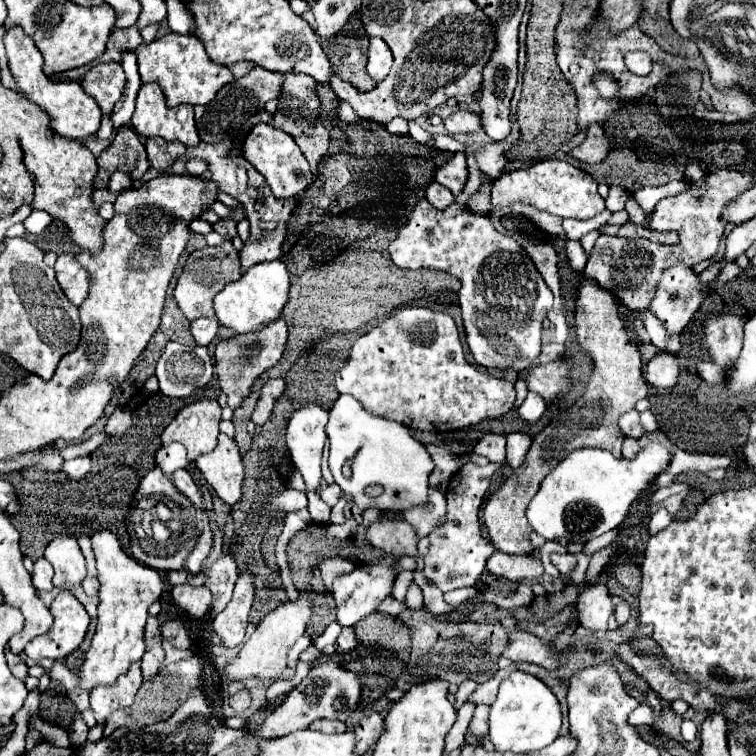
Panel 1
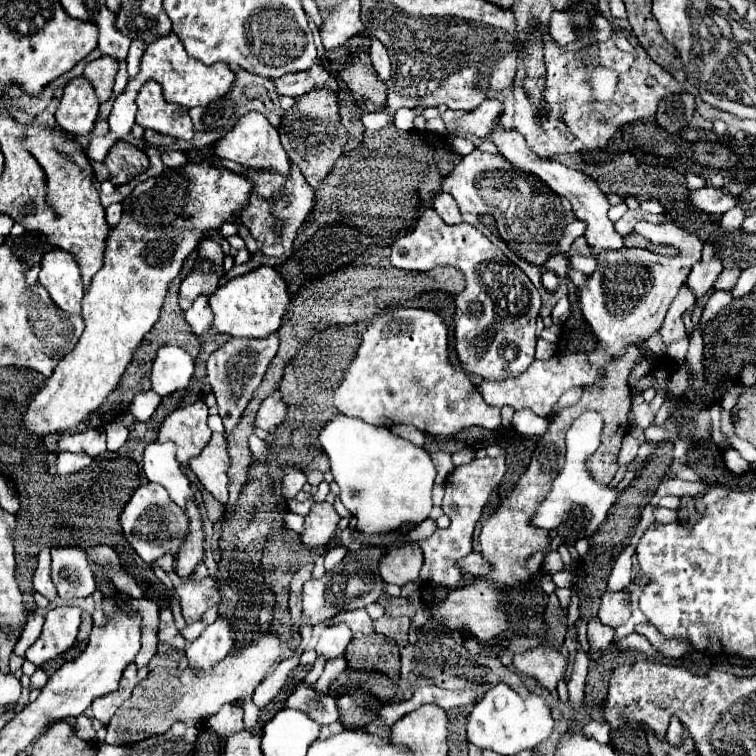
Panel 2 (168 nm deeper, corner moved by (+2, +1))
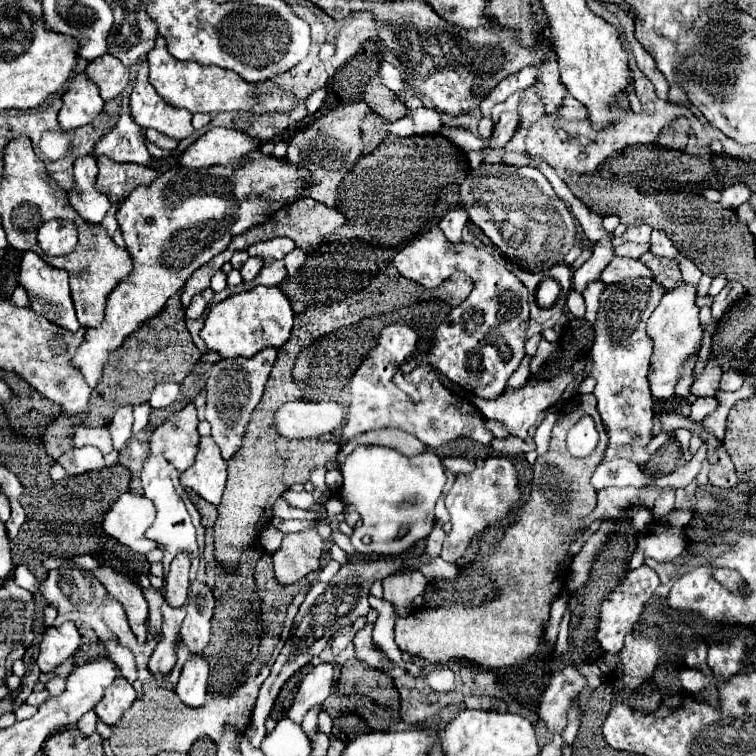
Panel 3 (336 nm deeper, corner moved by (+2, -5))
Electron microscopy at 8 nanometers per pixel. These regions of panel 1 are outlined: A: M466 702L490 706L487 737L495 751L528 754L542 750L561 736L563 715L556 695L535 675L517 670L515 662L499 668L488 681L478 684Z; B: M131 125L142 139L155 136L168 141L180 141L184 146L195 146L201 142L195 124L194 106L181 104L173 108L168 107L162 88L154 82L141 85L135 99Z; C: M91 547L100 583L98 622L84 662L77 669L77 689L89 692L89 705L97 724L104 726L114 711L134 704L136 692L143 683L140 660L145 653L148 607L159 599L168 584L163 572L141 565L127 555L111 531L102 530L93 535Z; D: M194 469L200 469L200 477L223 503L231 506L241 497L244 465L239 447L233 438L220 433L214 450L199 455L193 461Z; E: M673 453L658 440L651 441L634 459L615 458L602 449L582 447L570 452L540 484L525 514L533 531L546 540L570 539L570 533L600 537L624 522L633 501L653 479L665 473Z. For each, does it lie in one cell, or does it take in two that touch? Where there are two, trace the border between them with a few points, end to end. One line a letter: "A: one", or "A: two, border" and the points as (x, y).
A: two, border (516, 670), (513, 669), (499, 683), (495, 699), (491, 705)
B: one
C: two, border (139, 660), (135, 660), (112, 684), (95, 686), (89, 692)
D: one
E: one

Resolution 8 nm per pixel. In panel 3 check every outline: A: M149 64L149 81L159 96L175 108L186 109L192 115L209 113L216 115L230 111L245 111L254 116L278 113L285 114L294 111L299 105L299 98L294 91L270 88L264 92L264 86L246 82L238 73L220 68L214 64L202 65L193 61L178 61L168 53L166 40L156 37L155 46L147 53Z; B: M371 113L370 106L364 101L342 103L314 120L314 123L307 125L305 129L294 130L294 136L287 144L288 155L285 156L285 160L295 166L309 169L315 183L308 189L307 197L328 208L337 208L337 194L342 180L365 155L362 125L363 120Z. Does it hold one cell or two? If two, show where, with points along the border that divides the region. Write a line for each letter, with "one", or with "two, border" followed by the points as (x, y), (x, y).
A: one
B: one

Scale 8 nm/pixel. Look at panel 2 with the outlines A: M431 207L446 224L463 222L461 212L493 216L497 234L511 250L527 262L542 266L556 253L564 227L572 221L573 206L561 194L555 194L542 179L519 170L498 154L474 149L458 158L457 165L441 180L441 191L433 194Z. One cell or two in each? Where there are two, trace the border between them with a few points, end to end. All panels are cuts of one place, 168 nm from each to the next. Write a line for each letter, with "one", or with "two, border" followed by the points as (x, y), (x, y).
A: two, border (441, 191), (448, 193), (461, 211)

